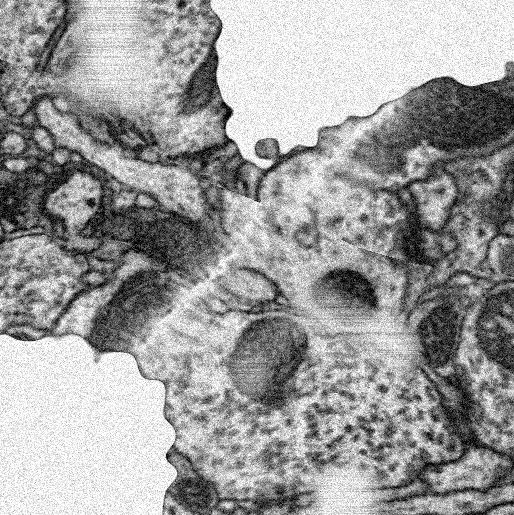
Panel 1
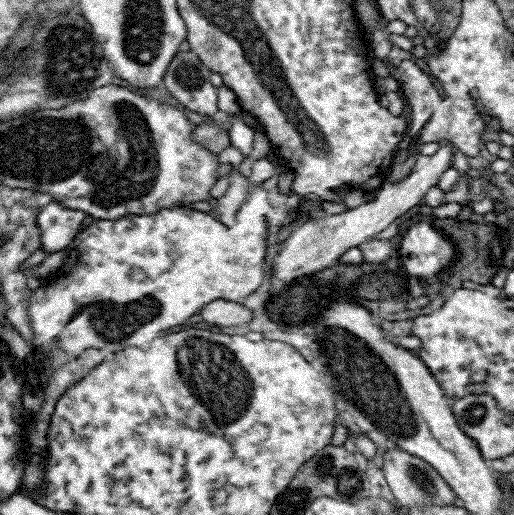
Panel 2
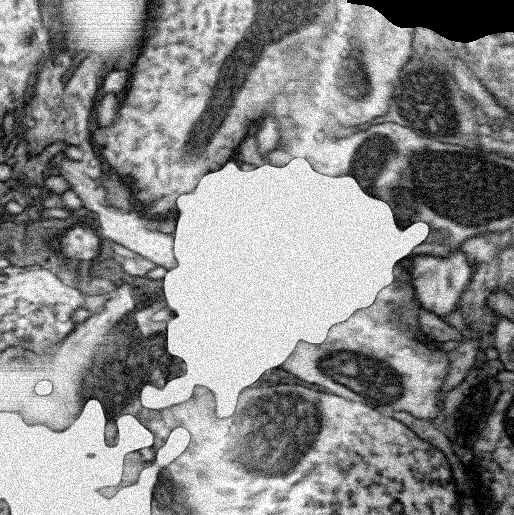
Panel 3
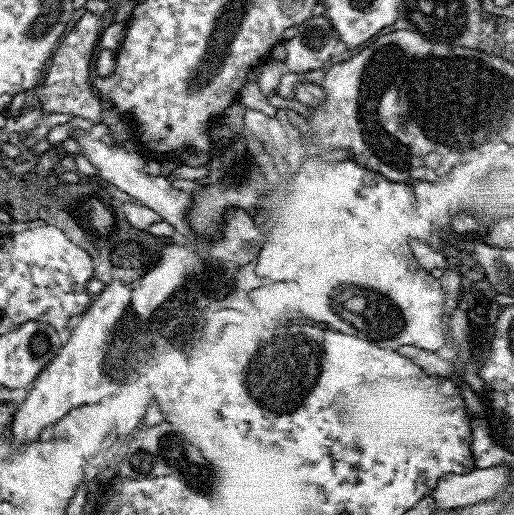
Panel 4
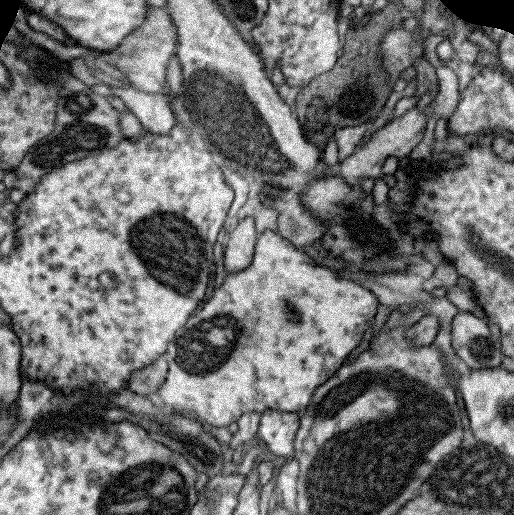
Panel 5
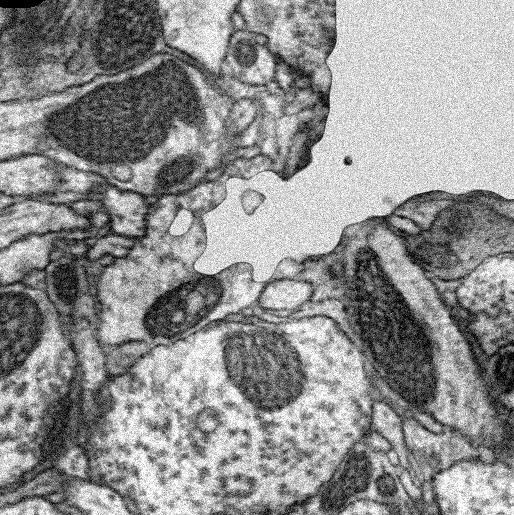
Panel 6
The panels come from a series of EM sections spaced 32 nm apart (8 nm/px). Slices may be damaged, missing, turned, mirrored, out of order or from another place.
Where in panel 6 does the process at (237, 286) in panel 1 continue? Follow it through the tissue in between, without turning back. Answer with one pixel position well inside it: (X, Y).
(281, 295)

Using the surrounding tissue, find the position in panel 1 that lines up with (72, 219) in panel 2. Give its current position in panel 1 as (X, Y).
(421, 192)

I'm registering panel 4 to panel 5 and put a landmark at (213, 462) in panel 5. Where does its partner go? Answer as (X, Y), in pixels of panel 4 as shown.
(483, 289)

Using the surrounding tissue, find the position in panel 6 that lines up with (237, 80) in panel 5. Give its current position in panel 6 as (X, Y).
(437, 354)

